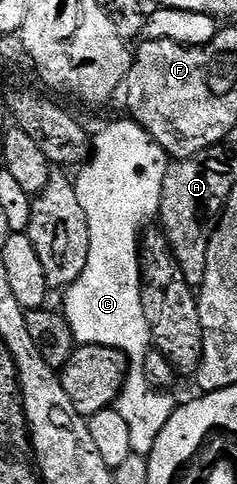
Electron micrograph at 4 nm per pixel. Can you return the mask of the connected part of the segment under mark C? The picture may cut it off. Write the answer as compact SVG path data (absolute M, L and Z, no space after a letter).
M127 121L112 122L105 130L94 134L90 157L79 167L80 175L75 175L78 201L82 203L82 212L86 212L86 220L90 224L90 256L86 256L86 268L82 276L78 276L76 283L63 291L62 313L70 324L77 343L114 348L128 358L128 375L124 387L116 397L114 408L118 416L126 420L132 453L146 456L154 448L154 440L158 440L162 428L166 428L166 420L170 420L178 405L175 393L155 390L146 380L144 361L148 358L154 343L150 324L146 324L146 312L142 308L140 295L140 239L142 231L151 223L148 221L151 218L153 221L159 215L162 180L166 180L170 159L166 151L136 121Z

